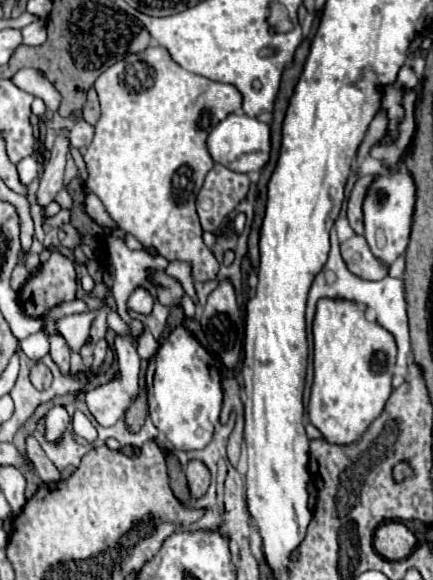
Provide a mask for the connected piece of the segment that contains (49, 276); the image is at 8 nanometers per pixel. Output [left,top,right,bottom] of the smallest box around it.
[21,252,75,318]

